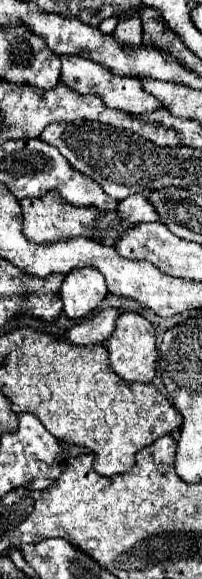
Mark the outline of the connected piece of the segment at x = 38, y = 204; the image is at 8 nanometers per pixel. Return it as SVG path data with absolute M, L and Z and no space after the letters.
M51 191L43 197L35 199L21 199L21 215L23 215L23 233L27 235L27 241L47 245L47 243L57 243L63 239L71 237L87 237L87 239L97 239L99 231L99 215L101 211L97 207L75 207L67 203L57 191Z

